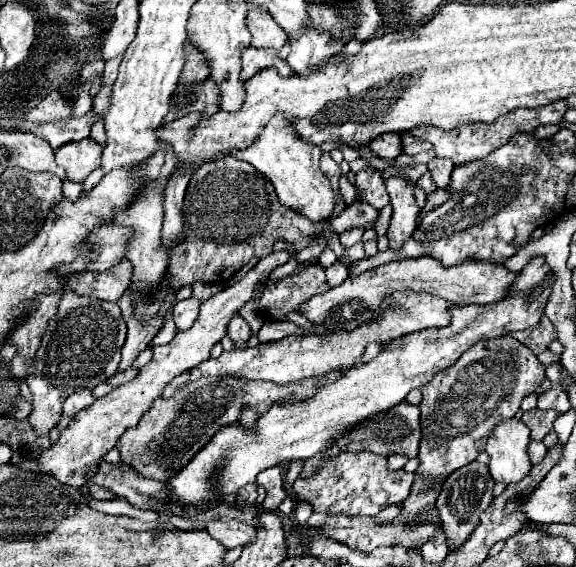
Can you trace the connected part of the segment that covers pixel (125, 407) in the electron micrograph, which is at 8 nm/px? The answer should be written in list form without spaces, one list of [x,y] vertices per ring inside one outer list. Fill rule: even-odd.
[[[287,250],[271,252],[269,256],[261,258],[257,262],[257,266],[253,266],[239,282],[235,282],[233,286],[227,286],[225,290],[217,292],[207,302],[203,302],[197,322],[189,330],[183,330],[183,332],[175,334],[175,338],[169,344],[153,348],[153,352],[155,352],[153,360],[141,368],[139,376],[133,382],[123,384],[123,386],[115,388],[111,394],[95,400],[89,408],[81,410],[69,422],[69,426],[61,432],[59,440],[49,450],[41,452],[41,456],[37,460],[37,472],[53,476],[61,484],[69,484],[69,486],[81,488],[85,484],[85,480],[87,480],[89,470],[93,470],[95,466],[99,466],[99,462],[105,456],[105,452],[109,452],[115,446],[115,442],[119,440],[119,436],[129,426],[137,426],[137,422],[141,420],[141,416],[149,410],[151,402],[155,398],[159,398],[161,390],[175,376],[191,370],[191,366],[197,366],[199,362],[205,362],[205,358],[211,356],[213,346],[217,342],[221,342],[223,336],[227,334],[227,324],[233,318],[233,314],[237,314],[245,302],[249,302],[251,298],[255,298],[255,294],[269,282],[271,272],[275,268],[283,266],[285,262],[289,262],[291,256],[293,254],[287,252]]]

